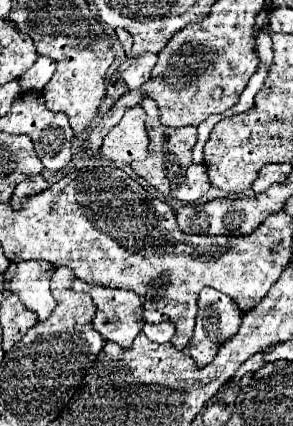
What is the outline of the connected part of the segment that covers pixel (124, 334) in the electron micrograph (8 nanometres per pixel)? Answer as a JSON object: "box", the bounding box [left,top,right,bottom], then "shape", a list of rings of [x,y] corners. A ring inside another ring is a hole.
{"box":[72,280,145,348],"shape":[[[75,280],[72,287],[76,291],[89,292],[97,312],[93,318],[93,326],[95,330],[103,336],[103,340],[111,340],[123,348],[131,348],[133,340],[137,338],[137,334],[143,330],[145,318],[143,318],[143,296],[131,292],[131,290],[115,290],[115,288],[103,288],[103,286],[95,286],[95,284],[87,284],[83,280]]]}

